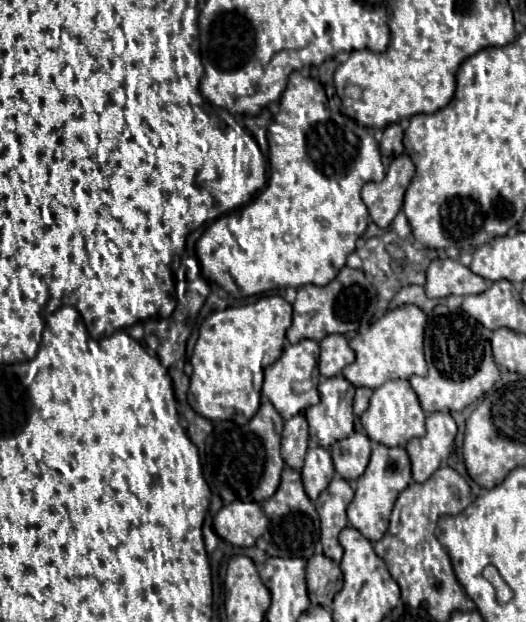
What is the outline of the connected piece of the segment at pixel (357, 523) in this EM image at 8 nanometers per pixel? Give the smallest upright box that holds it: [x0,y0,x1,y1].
[346,443,412,541]

